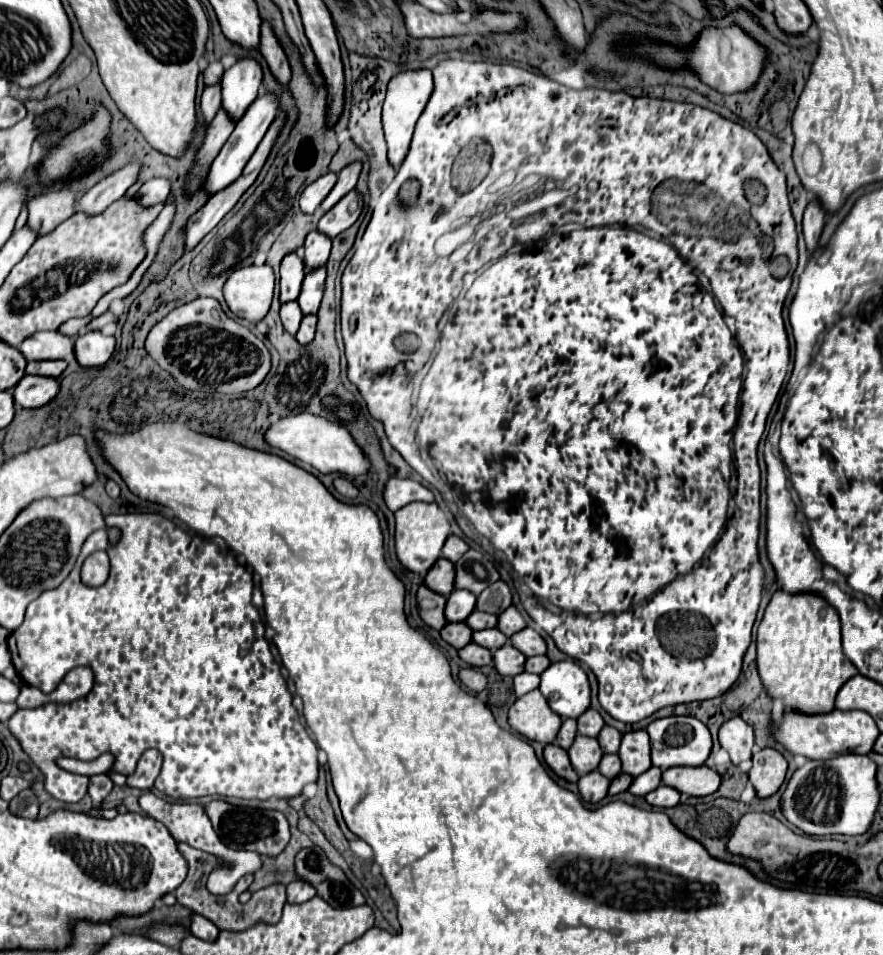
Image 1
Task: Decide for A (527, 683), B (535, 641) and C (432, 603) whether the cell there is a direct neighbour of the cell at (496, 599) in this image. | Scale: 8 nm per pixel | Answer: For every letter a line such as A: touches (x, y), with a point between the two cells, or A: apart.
A: apart
B: apart
C: apart

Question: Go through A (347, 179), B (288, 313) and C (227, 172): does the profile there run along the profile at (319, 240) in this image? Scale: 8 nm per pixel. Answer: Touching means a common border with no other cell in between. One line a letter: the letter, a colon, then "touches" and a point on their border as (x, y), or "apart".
A: apart
B: apart
C: apart

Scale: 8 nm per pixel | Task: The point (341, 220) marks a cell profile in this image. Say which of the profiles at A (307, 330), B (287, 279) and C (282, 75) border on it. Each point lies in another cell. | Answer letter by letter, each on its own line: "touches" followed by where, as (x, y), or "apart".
A: apart
B: apart
C: apart

